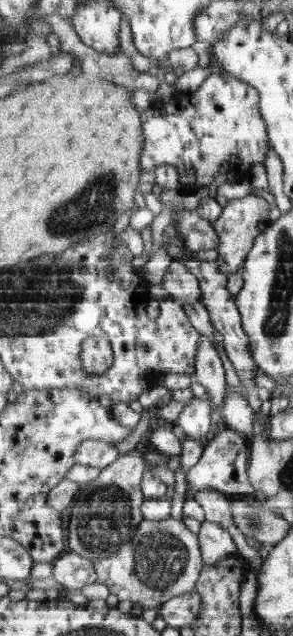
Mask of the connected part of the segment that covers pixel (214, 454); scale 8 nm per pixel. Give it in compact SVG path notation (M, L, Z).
M220 426L207 443L199 461L188 471L188 483L184 501L202 491L218 491L229 496L244 496L253 499L253 484L249 479L251 449L248 440L239 432Z

